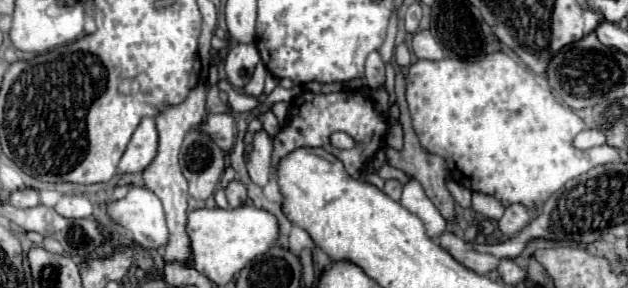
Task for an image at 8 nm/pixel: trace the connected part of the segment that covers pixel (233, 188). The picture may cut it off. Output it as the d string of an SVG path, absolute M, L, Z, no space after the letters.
M231 181L229 185L227 185L227 201L229 201L229 205L231 207L241 207L245 201L247 201L247 189L245 189L245 185L241 183L241 181Z

